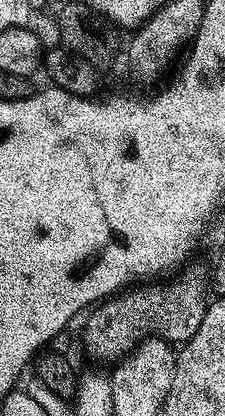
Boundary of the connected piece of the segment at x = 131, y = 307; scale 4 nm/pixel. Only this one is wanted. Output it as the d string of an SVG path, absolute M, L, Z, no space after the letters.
M195 279L155 282L159 281L147 281L144 287L132 286L122 293L116 293L102 300L90 312L92 315L83 327L83 347L89 354L99 359L118 361L134 351L135 344L148 333L154 333L172 345L182 345L189 342L197 329L201 329L209 302L206 289Z

